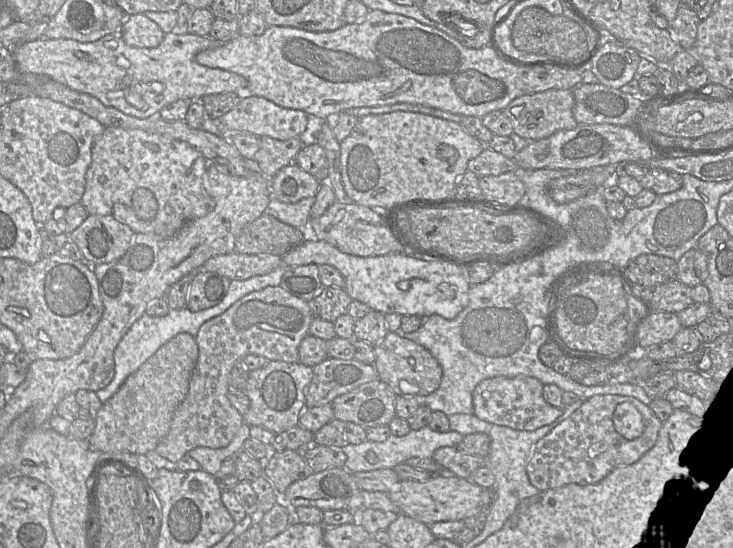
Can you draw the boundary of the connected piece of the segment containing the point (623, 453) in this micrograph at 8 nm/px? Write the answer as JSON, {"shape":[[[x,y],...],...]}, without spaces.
{"shape":[[[594,395],[538,441],[527,462],[530,482],[541,492],[568,484],[588,485],[618,467],[637,462],[655,444],[663,422],[632,396]]]}

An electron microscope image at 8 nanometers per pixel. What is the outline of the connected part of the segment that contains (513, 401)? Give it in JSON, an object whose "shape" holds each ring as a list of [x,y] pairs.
{"shape":[[[518,375],[513,378],[497,376],[481,381],[473,391],[473,414],[486,422],[522,431],[534,431],[559,418],[563,409],[547,403],[543,397],[543,384],[534,377]]]}

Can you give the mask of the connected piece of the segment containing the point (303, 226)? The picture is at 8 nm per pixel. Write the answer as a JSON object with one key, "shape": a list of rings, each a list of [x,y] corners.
{"shape":[[[272,196],[264,214],[269,214],[310,235],[309,221],[314,200],[314,197],[309,197],[293,204],[287,204]]]}

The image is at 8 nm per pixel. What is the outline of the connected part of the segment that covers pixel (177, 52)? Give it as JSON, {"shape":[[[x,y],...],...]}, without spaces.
{"shape":[[[166,33],[162,43],[155,48],[138,48],[128,45],[120,34],[109,34],[93,42],[79,42],[73,39],[40,38],[23,42],[13,51],[17,67],[28,73],[44,75],[78,92],[97,98],[106,106],[114,107],[123,113],[138,118],[158,115],[166,105],[179,99],[201,100],[205,95],[245,90],[244,77],[220,68],[200,65],[195,57],[207,49],[221,46],[224,42],[207,36],[191,33]]]}

